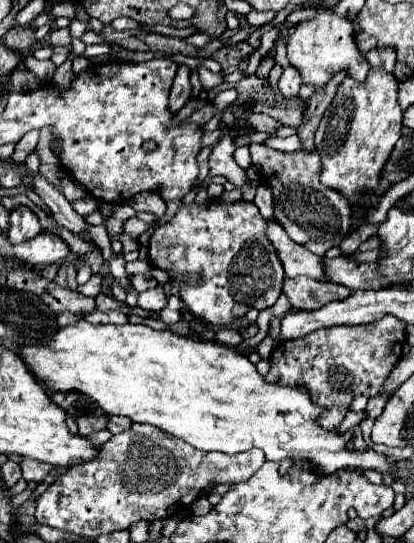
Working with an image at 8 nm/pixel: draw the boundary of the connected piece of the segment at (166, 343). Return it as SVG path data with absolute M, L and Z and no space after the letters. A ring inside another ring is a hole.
M78 321L74 325L60 327L46 345L20 345L18 355L34 379L44 383L48 391L82 393L94 399L108 415L128 417L134 423L150 423L200 451L220 451L234 455L256 447L266 453L268 461L280 463L282 475L288 471L288 467L292 467L292 457L308 459L316 471L326 473L344 467L378 469L380 473L392 469L392 463L388 463L386 457L366 447L358 425L344 435L338 435L336 431L324 431L316 425L320 407L308 399L308 391L304 391L304 387L272 387L270 383L264 383L264 377L256 371L246 355L214 341L180 337L168 329L156 331L148 325L90 325L88 321ZM350 439L358 449L366 451L350 453L344 449Z

